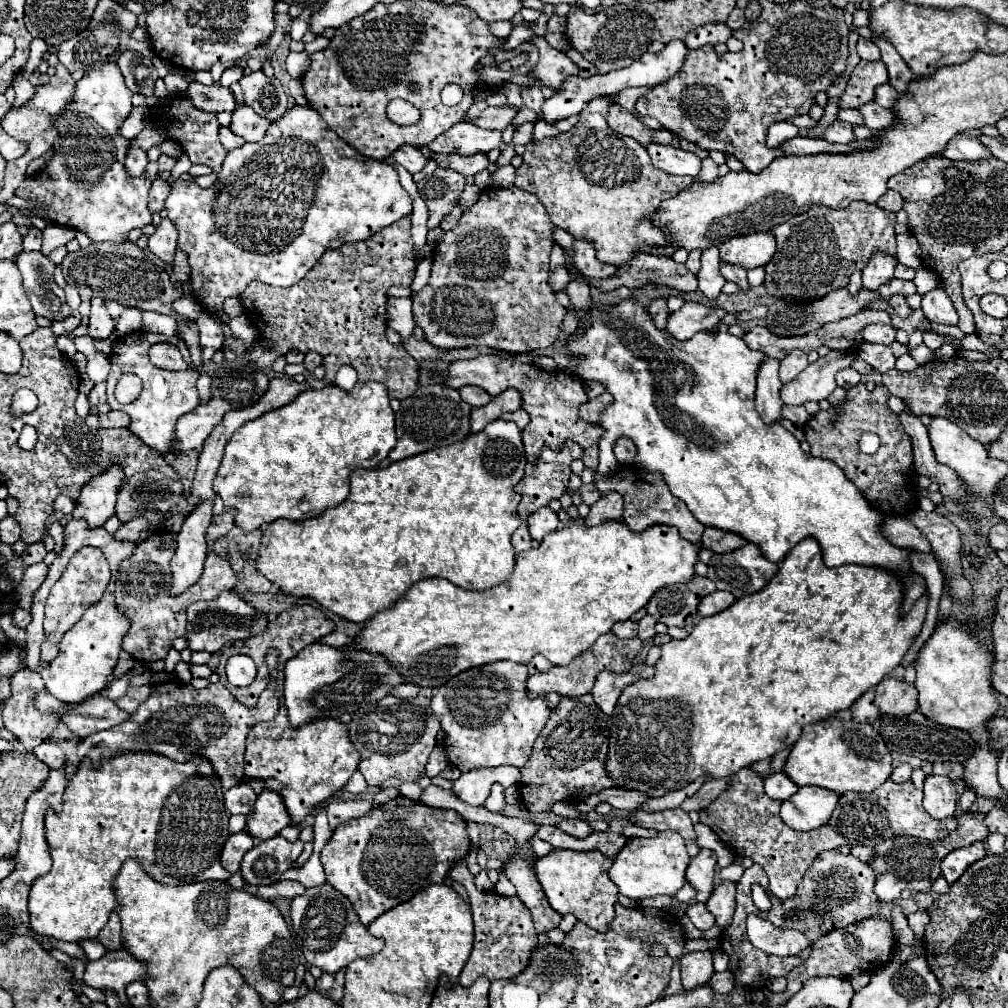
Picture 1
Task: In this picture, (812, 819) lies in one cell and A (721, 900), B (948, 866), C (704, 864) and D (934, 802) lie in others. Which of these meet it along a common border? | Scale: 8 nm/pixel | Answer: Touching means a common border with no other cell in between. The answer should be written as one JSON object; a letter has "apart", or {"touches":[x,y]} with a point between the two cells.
{"A":"apart","B":"apart","C":"apart","D":"apart"}

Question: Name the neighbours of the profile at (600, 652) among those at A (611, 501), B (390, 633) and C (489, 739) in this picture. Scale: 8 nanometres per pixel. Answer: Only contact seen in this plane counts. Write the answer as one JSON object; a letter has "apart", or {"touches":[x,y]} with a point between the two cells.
{"A":"apart","B":{"touches":[583,651]},"C":{"touches":[527,693]}}

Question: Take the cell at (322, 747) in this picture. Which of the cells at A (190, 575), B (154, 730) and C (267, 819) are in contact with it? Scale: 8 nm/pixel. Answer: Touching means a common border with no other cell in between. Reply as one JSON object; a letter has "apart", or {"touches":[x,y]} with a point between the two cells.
{"A":"apart","B":{"touches":[246,738]},"C":{"touches":[282,801]}}

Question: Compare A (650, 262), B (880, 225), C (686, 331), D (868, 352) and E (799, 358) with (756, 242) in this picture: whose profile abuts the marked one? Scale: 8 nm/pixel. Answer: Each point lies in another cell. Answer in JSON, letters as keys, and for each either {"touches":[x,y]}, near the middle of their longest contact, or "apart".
{"A":"apart","B":{"touches":[775,247]},"C":"apart","D":"apart","E":"apart"}

